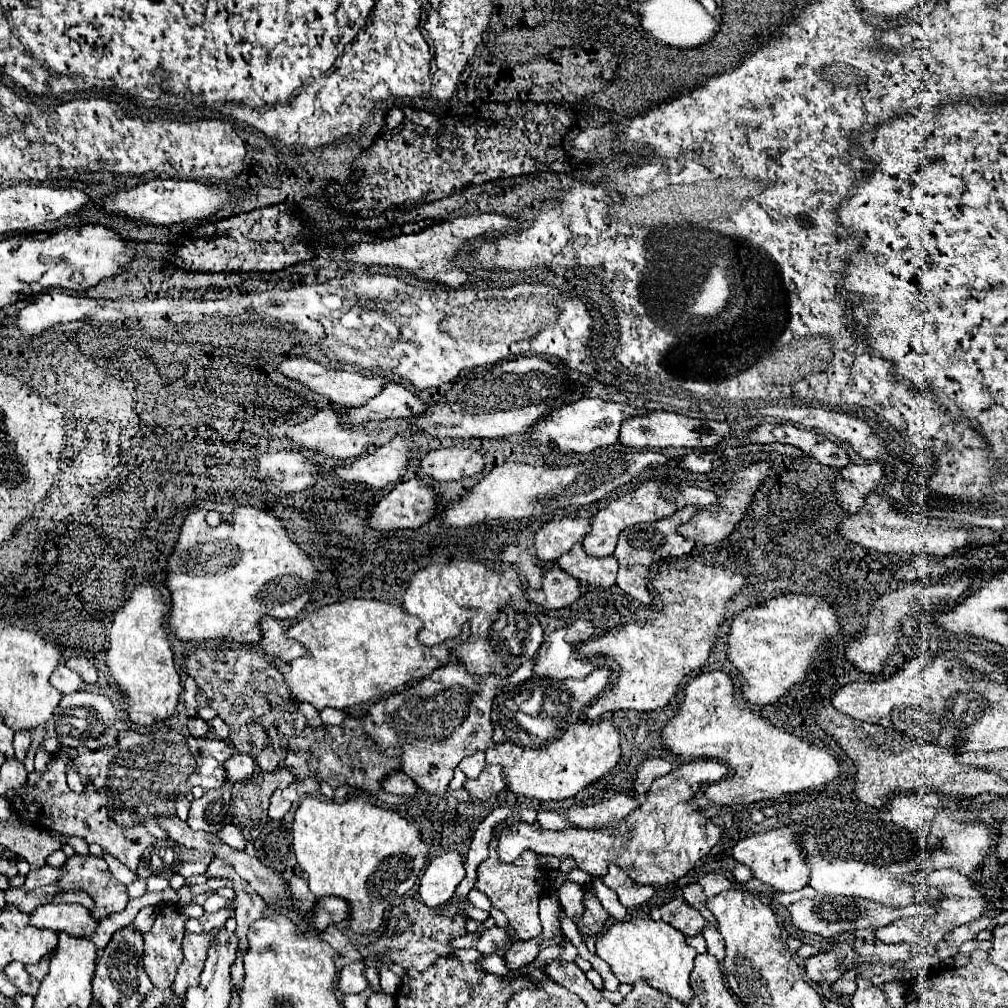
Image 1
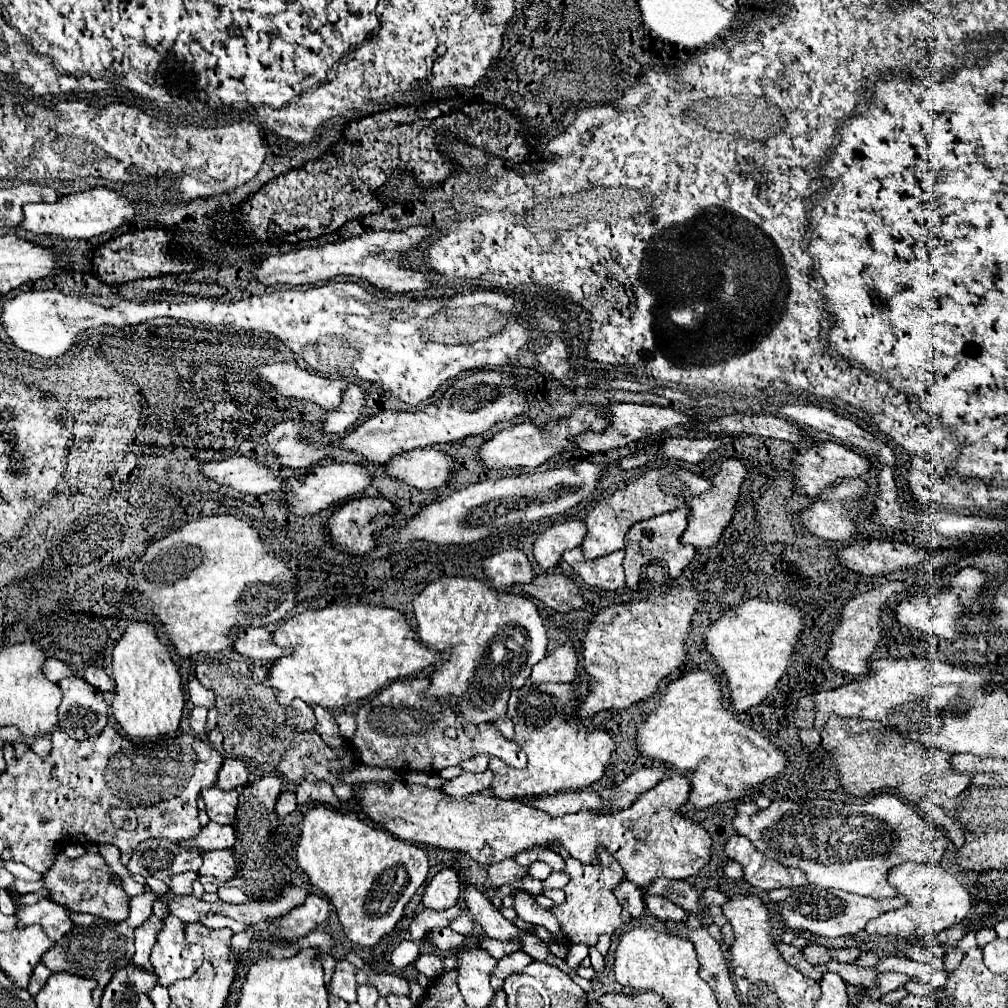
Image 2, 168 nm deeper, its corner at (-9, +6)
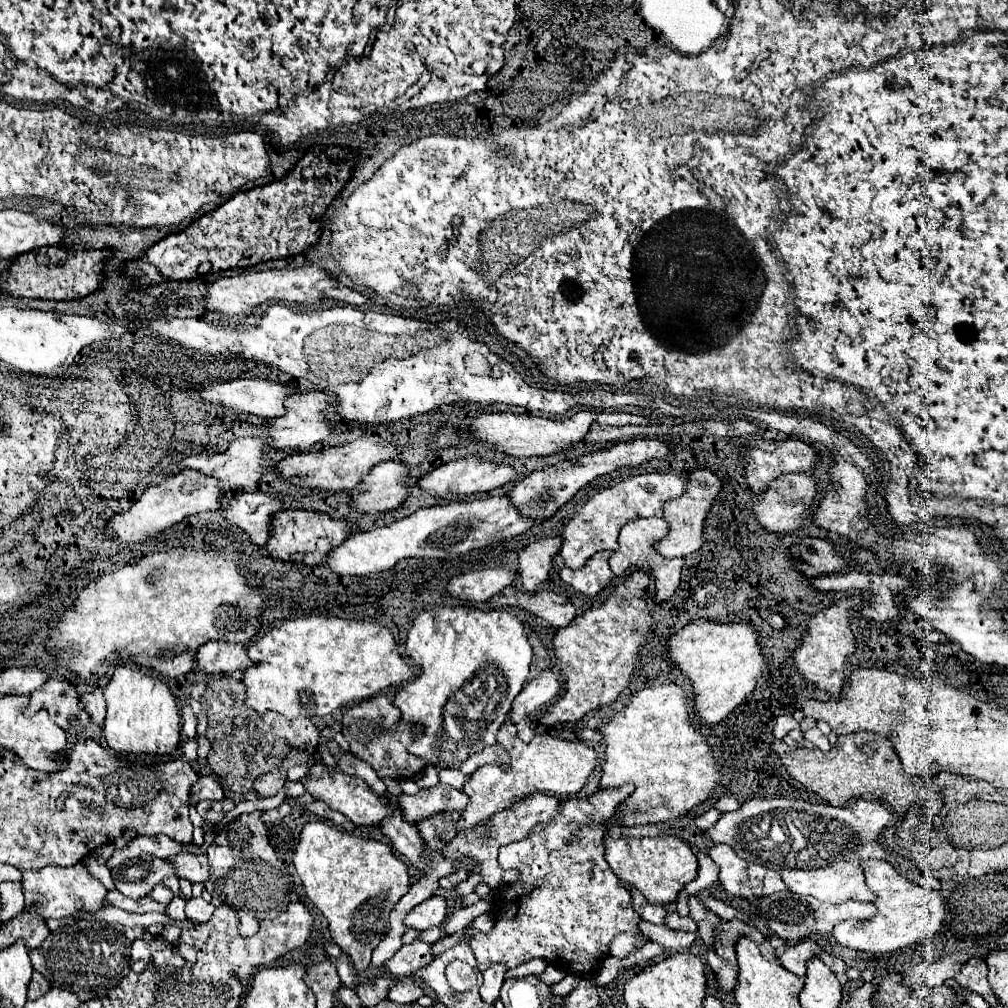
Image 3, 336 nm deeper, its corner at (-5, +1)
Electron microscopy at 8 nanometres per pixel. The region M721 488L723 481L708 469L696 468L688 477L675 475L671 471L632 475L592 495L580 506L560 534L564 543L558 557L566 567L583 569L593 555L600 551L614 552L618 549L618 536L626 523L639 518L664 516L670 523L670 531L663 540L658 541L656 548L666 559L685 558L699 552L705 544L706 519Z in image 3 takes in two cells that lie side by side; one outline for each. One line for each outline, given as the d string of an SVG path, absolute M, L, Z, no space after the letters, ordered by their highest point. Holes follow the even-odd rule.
M696 468L688 475L686 482L686 493L683 493L682 497L668 501L664 506L663 516L670 523L670 531L663 540L658 541L656 548L666 559L685 558L702 549L705 544L706 519L710 515L715 498L723 488L720 477L708 469Z
M673 472L666 473L643 473L632 475L628 479L623 479L621 482L601 490L595 495L592 495L574 514L570 522L564 525L560 536L563 536L564 543L560 549L558 557L562 559L563 565L574 570L583 569L587 561L591 560L593 555L600 551L615 551L618 549L618 536L621 528L630 521L635 521L639 518L648 517L662 517L664 513L664 506L668 501L682 497L687 489L687 477L681 477Z

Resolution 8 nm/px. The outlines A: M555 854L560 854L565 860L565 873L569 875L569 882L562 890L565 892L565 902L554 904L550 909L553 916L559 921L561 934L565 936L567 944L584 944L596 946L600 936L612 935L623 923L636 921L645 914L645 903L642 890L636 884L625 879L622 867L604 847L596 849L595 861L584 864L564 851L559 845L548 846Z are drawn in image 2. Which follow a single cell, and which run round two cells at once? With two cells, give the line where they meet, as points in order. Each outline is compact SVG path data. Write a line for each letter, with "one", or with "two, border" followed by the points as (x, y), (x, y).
A: two, border (624, 878), (613, 892), (618, 903), (628, 912), (633, 920)

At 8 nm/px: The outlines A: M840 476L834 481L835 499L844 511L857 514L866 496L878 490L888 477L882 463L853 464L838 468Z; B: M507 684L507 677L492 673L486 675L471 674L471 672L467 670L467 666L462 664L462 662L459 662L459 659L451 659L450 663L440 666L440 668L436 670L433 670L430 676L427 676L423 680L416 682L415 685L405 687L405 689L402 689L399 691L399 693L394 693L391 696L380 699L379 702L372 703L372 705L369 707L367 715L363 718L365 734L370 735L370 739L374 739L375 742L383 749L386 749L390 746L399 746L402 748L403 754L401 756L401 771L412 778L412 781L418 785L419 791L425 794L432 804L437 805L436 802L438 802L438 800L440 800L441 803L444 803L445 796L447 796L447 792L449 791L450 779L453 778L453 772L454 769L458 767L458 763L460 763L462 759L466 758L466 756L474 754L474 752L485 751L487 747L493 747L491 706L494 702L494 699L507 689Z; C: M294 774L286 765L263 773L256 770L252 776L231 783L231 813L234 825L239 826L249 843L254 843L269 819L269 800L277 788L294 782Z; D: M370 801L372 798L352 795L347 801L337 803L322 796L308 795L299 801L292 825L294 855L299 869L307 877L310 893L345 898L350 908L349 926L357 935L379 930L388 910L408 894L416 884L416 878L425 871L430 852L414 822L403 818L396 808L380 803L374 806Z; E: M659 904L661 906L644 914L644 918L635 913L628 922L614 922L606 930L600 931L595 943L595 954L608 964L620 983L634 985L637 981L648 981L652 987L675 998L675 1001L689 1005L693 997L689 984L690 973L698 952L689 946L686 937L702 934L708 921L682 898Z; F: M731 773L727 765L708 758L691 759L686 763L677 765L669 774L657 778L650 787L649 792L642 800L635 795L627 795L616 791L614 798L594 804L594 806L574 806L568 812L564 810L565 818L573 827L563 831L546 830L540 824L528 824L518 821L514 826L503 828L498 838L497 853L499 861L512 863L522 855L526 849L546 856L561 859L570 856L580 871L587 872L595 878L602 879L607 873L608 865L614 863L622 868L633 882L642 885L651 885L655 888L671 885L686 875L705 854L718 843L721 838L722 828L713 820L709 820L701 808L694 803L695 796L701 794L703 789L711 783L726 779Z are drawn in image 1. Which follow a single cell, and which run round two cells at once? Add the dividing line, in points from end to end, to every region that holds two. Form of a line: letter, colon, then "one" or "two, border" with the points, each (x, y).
A: one
B: one
C: one
D: one
E: two, border (647, 913), (654, 919), (673, 925), (687, 936)
F: two, border (642, 800), (637, 807), (618, 822), (609, 823), (601, 828), (573, 827)

